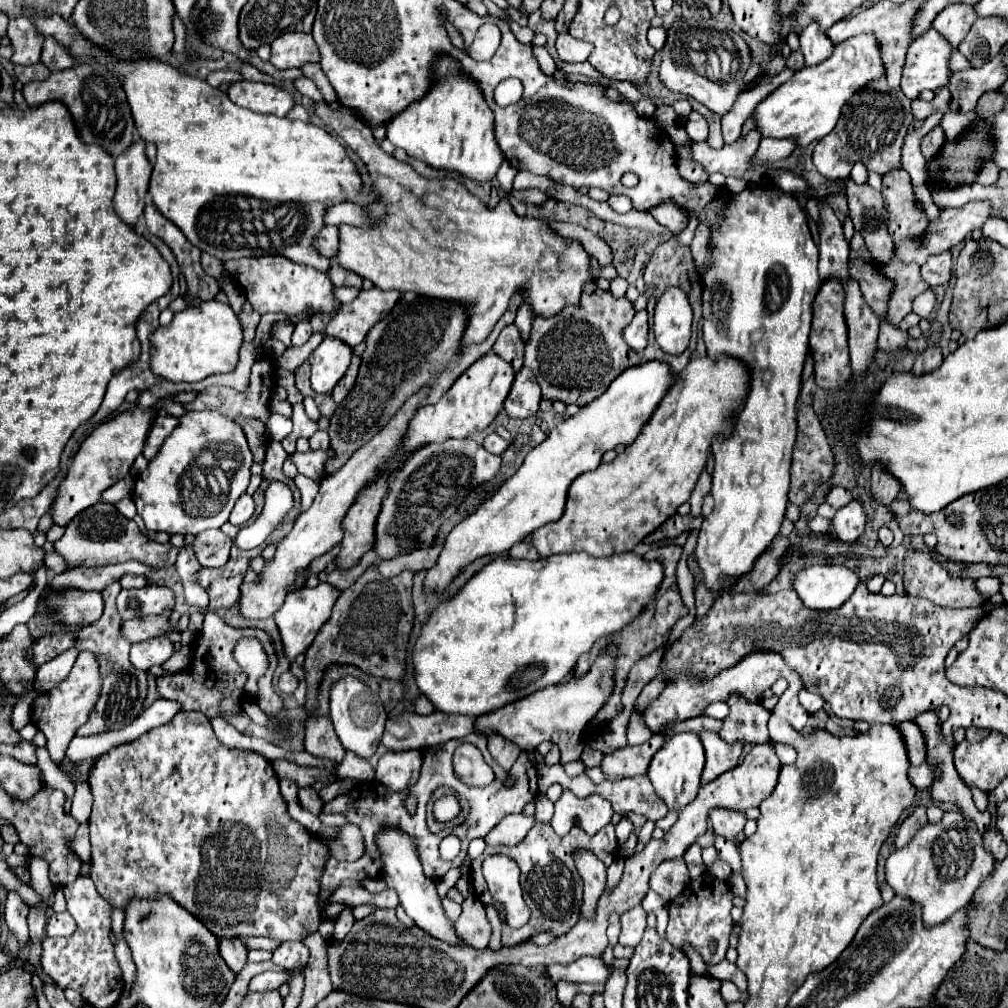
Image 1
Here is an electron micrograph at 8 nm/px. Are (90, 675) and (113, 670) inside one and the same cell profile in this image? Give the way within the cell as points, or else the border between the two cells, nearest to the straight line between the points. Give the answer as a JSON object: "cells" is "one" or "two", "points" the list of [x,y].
{"cells":"two","points":[[76,736],[77,730],[88,722],[102,690],[102,674],[96,654],[92,653],[92,651],[80,651]]}

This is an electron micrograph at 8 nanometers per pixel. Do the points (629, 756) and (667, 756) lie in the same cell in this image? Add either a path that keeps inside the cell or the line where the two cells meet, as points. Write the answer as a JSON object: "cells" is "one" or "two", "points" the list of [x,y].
{"cells":"two","points":[[646,774],[652,757],[658,752],[660,747],[665,745],[666,737]]}

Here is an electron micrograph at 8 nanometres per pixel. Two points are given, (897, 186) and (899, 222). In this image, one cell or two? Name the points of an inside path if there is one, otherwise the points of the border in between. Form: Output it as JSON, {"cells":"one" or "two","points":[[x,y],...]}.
{"cells":"one","points":[[899,204]]}

